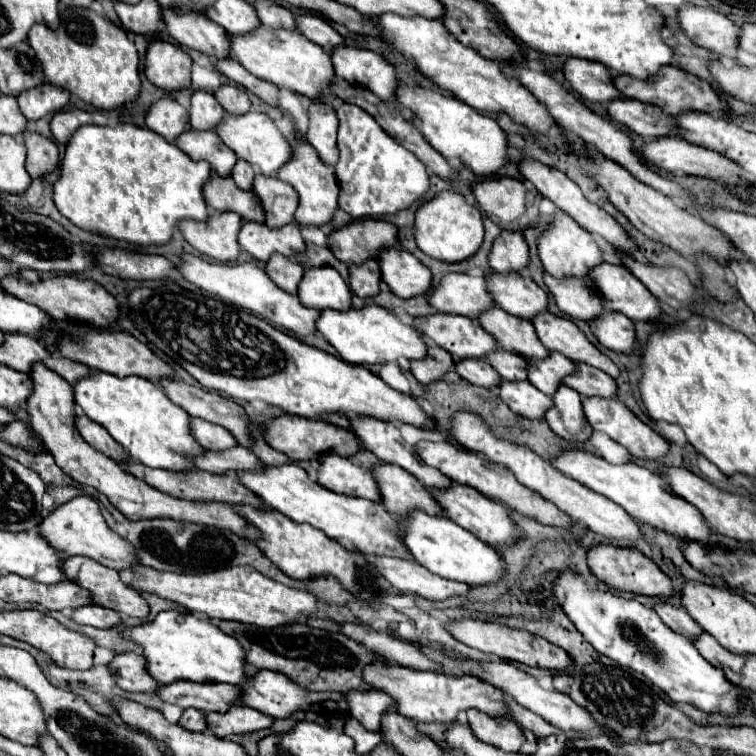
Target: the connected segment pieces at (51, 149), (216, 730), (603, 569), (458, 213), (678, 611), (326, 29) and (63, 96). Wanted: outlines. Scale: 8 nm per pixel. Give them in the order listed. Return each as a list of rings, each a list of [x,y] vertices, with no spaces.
[[[27,130],[27,134],[23,134],[23,142],[27,148],[25,168],[27,168],[31,178],[39,178],[41,174],[57,168],[59,150],[57,150],[53,140],[49,140],[49,138],[33,132],[33,130]]]
[[[237,704],[237,706],[231,706],[231,710],[227,710],[225,714],[217,714],[217,712],[207,714],[207,724],[215,736],[227,738],[233,734],[249,734],[263,728],[271,728],[273,718],[261,714],[255,708]]]
[[[597,544],[597,546],[589,548],[587,564],[589,564],[591,572],[613,590],[623,590],[623,592],[633,592],[633,594],[653,596],[653,598],[663,598],[663,596],[673,594],[669,576],[665,576],[653,560],[649,560],[643,552],[639,552],[635,548],[617,548],[611,544]]]
[[[443,190],[433,200],[425,202],[415,212],[415,242],[417,246],[443,262],[461,262],[473,256],[483,242],[483,220],[475,206],[467,204],[457,192]]]
[[[657,602],[655,604],[655,612],[659,614],[659,618],[677,634],[683,634],[685,638],[697,638],[703,630],[697,626],[695,620],[689,618],[689,614],[683,608],[671,606],[669,602]]]
[[[305,14],[295,18],[297,22],[297,30],[309,38],[311,42],[319,44],[325,52],[331,52],[335,46],[343,44],[345,40],[339,36],[339,32],[321,16],[313,16],[313,14]]]
[[[45,82],[45,86],[37,86],[35,90],[27,90],[19,94],[17,102],[19,102],[21,114],[25,114],[29,122],[35,122],[45,114],[53,114],[65,108],[69,102],[69,92]]]

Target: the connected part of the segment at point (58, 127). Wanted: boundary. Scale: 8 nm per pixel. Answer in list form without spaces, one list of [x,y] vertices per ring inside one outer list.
[[[61,110],[51,118],[49,128],[51,128],[51,134],[53,134],[55,142],[67,144],[71,134],[79,126],[85,126],[85,124],[93,124],[89,112],[85,112],[85,110]]]

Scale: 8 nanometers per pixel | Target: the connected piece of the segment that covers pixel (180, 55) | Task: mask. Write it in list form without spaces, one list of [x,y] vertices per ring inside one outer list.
[[[153,40],[145,54],[145,76],[157,88],[167,92],[187,88],[191,84],[191,58],[179,46]]]

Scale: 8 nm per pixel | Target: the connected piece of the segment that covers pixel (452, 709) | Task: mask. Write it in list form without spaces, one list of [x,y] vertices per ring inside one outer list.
[[[373,662],[365,666],[363,678],[387,692],[393,700],[397,700],[397,712],[415,720],[415,722],[453,722],[459,710],[469,710],[477,708],[485,714],[495,716],[509,716],[507,712],[507,702],[503,698],[503,692],[497,690],[495,686],[481,682],[475,676],[459,676],[459,678],[447,678],[445,674],[431,674],[425,670],[407,670],[403,666],[395,664],[383,664],[383,662]]]

